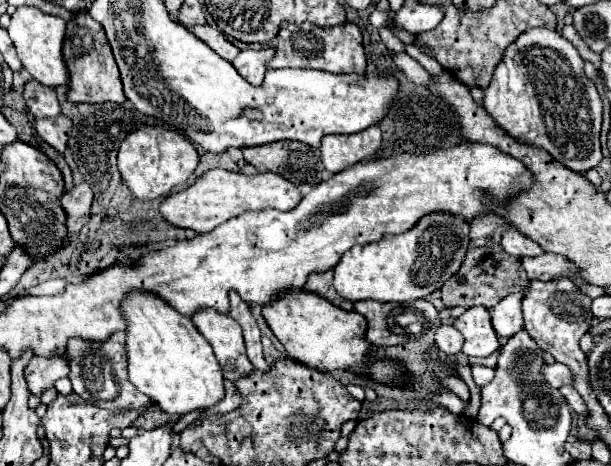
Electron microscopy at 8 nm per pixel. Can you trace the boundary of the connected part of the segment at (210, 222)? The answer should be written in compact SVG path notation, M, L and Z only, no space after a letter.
M214 168L204 172L196 178L194 184L188 188L170 194L160 204L160 214L164 220L176 228L190 228L198 234L212 232L222 222L240 216L242 212L252 210L264 210L264 208L278 208L278 210L290 210L300 202L300 194L296 186L282 176L276 176L274 172L264 172L256 176L246 176L242 172L228 172L222 168Z

